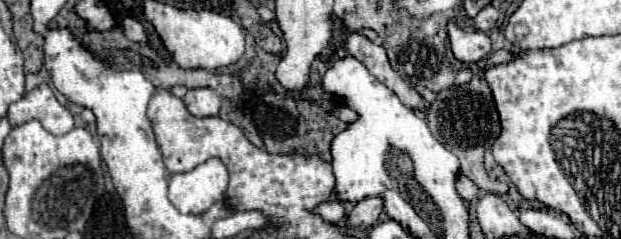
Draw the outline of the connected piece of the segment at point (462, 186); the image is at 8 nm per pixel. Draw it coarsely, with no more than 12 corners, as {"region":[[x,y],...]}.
{"region":[[463,175],[457,179],[457,193],[471,201],[479,189]]}

